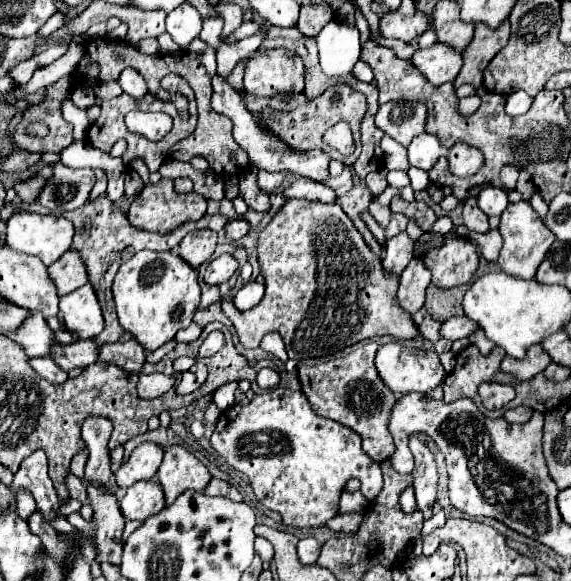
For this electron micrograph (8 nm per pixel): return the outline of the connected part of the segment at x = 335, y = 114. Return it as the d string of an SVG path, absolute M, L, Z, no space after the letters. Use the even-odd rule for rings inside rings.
M338 82L336 86L328 88L322 96L318 98L308 98L304 96L304 92L298 92L298 94L280 94L280 96L254 96L246 90L240 92L242 94L242 100L246 104L246 108L252 112L252 116L256 118L256 122L266 128L268 132L272 132L276 138L280 138L288 148L292 148L294 152L308 152L308 150L322 150L326 152L330 158L336 158L336 160L342 160L346 166L354 164L358 152L354 152L352 156L342 156L338 154L336 150L328 148L326 144L322 144L322 134L324 130L328 130L330 126L334 126L336 122L348 122L350 124L350 130L352 130L352 136L360 136L360 118L364 116L366 112L366 98L362 92L356 92L352 90L348 84L344 82ZM338 92L340 94L340 102L338 104L332 104L330 102L330 94Z

